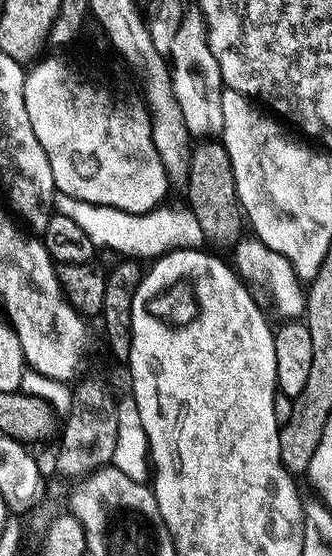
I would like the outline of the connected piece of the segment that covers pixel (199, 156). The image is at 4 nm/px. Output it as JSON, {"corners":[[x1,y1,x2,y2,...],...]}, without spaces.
{"corners":[[201,142,193,148,191,167,184,191,188,199,187,208,198,220,205,242,216,251,231,250,243,236,244,216,237,199,229,153,221,142]]}

